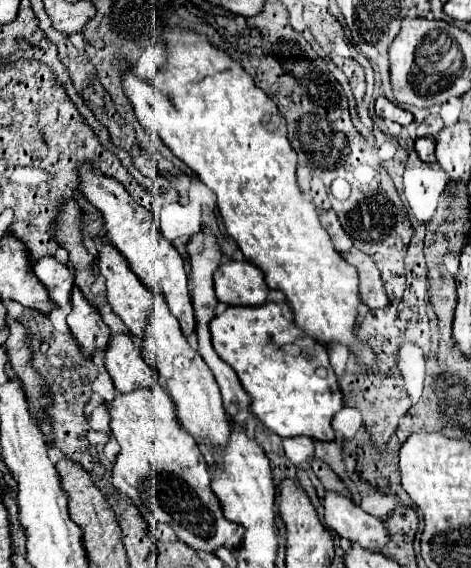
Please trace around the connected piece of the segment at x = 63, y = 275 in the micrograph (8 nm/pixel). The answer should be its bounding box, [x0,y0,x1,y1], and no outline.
[33,255,73,307]

